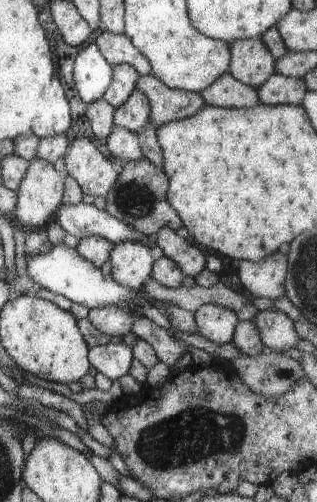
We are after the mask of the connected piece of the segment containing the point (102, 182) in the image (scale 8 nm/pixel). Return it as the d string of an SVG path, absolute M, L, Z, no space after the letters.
M76 137L72 143L68 145L67 151L64 153L64 164L68 174L80 185L84 194L102 198L110 194L115 182L118 180L118 172L114 170L112 162L92 144L92 140L85 137Z

